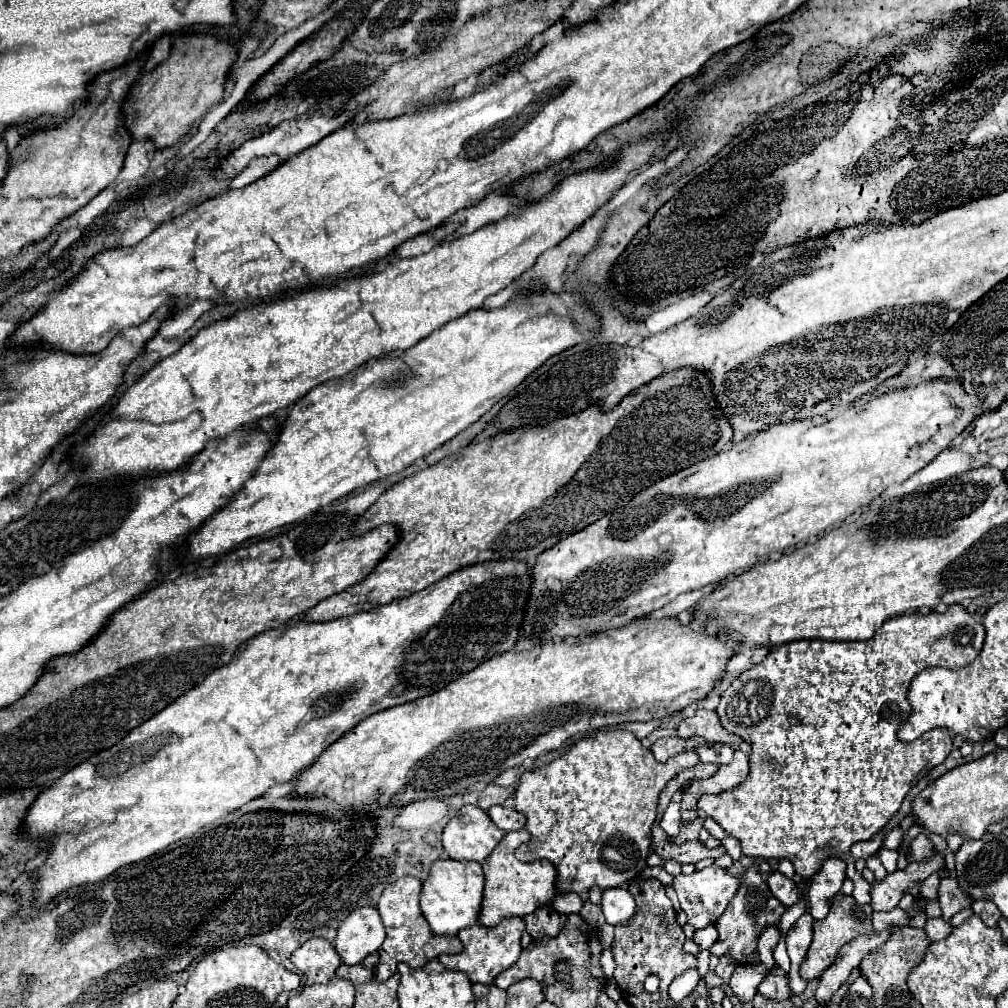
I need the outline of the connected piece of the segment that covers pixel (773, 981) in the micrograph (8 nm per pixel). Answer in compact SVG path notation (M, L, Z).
M774 966L772 972L768 972L764 976L764 980L760 982L758 986L758 992L764 996L764 998L774 998L774 1000L788 1000L790 998L790 988L788 988L788 974L780 968L780 966Z

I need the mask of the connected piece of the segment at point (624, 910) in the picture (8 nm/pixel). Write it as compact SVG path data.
M608 888L602 896L602 912L606 918L606 924L622 924L630 920L636 912L636 904L628 888Z

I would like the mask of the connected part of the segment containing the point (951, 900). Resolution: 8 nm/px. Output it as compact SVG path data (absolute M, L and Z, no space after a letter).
M940 878L940 886L938 886L938 900L940 900L940 906L942 906L942 916L950 922L950 918L964 910L964 908L970 908L974 904L972 898L968 898L958 882L954 878Z

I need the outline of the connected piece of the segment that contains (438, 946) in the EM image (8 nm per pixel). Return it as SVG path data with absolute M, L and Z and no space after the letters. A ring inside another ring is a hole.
M404 876L398 882L390 884L378 900L376 908L378 908L384 928L386 928L386 940L378 950L378 954L380 954L380 962L376 968L378 980L388 980L392 974L396 974L396 964L400 964L400 962L406 962L410 968L420 968L440 954L458 954L464 948L458 936L440 936L440 934L432 932L432 928L428 926L428 922L422 916L422 910L418 906L420 890L422 890L422 882L418 878Z

